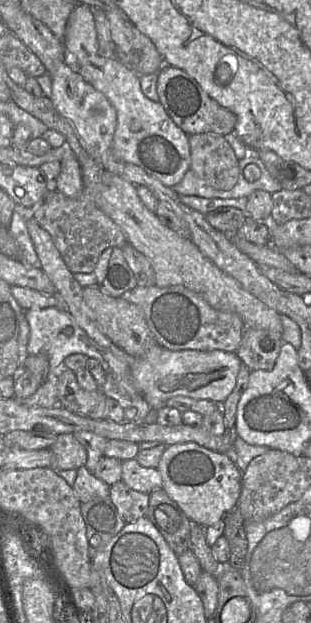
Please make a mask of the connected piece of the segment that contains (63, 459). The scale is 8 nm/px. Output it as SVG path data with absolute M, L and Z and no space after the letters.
M73 433L57 435L56 442L51 445L54 454L55 470L78 469L85 465L87 452L84 446L75 438Z

